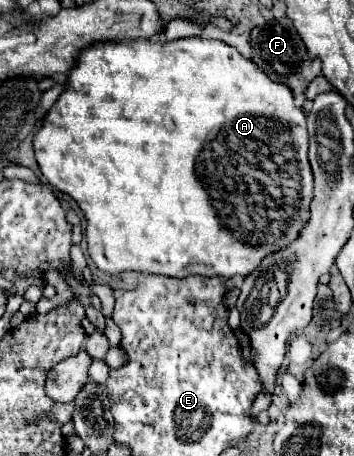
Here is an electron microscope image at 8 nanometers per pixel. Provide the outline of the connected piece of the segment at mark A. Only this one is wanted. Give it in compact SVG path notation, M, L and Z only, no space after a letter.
M187 37L171 43L131 39L99 43L79 55L75 69L69 75L67 87L49 109L41 131L35 135L33 147L35 159L47 181L55 189L69 193L85 213L89 257L103 273L117 275L125 271L141 271L179 279L197 273L205 277L231 279L235 275L251 275L259 267L263 257L277 253L279 249L287 247L287 243L293 243L303 227L309 223L309 205L313 201L313 173L307 157L309 133L305 119L307 117L303 109L295 105L293 93L287 85L271 81L251 59L245 59L235 47L227 45L225 41L205 37Z

